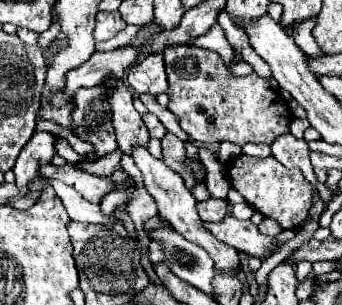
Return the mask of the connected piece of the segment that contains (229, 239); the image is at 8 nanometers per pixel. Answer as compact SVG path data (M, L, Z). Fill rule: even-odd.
M229 203L227 215L219 223L203 223L209 233L213 233L217 239L221 239L225 245L243 251L253 257L263 257L271 251L271 237L265 237L257 231L257 227L251 221L239 221L233 217L233 205Z

